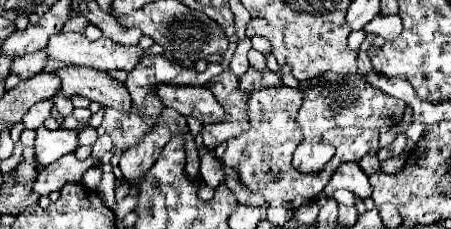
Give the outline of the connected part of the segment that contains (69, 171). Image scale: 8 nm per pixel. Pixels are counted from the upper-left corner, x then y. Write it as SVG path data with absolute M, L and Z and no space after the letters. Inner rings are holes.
M74 153L64 155L62 159L54 161L52 165L46 165L34 183L34 193L36 195L50 195L52 191L60 191L66 183L78 183L84 175L86 169L98 165L100 161L88 157L84 161L76 159Z

